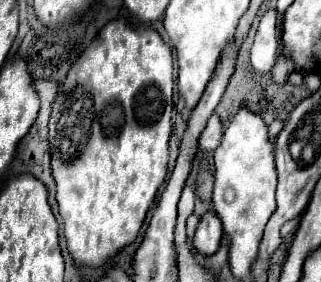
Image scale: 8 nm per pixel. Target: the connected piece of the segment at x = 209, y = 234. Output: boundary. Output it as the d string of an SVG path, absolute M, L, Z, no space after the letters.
M208 212L200 218L200 224L196 228L194 236L194 246L200 254L212 256L220 248L220 238L222 238L222 224L214 212Z

